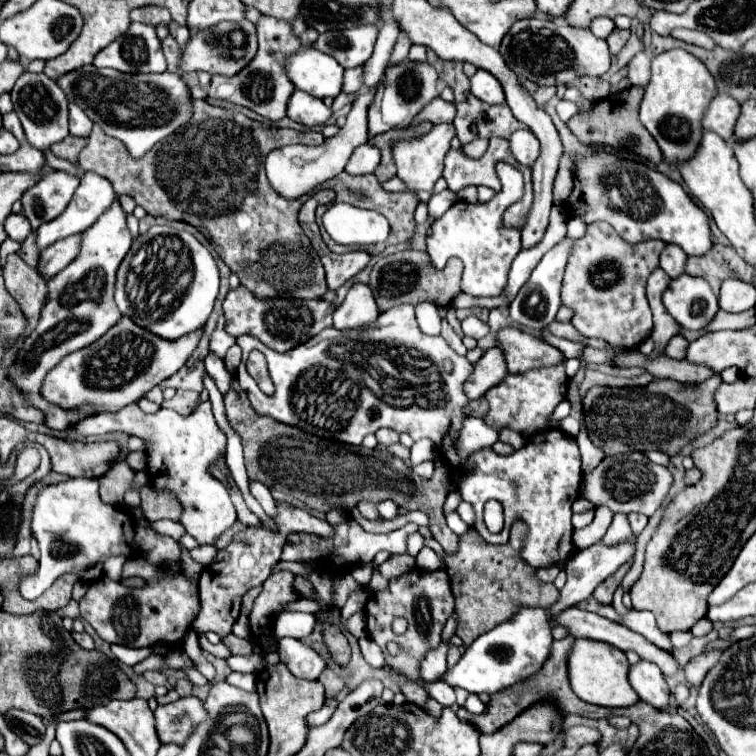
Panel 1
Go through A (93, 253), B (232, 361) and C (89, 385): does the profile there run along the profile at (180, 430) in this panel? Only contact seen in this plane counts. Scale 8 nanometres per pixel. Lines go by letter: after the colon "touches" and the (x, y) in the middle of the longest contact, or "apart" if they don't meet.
A: touches (79, 420)
B: apart
C: touches (117, 410)

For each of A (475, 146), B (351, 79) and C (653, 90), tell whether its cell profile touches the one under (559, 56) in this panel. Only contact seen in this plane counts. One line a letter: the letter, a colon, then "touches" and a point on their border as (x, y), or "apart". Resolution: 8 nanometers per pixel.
A: apart
B: apart
C: apart

